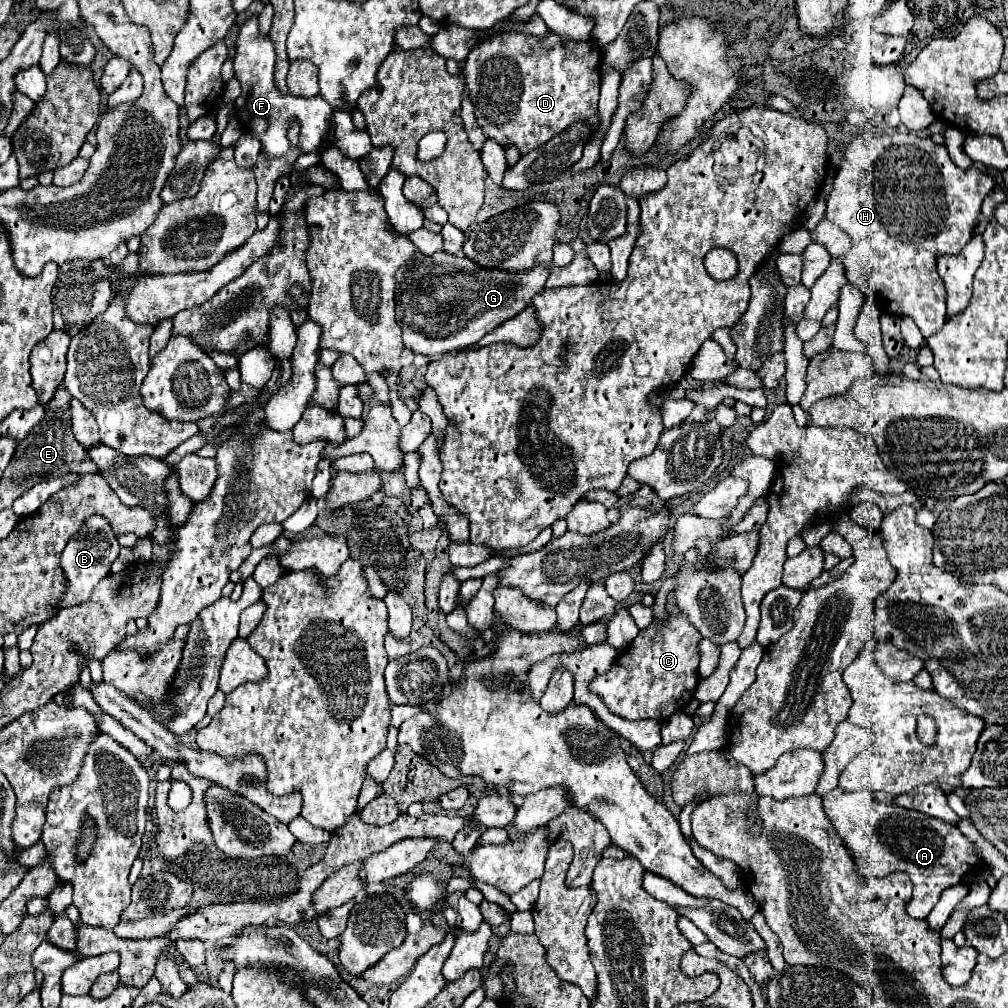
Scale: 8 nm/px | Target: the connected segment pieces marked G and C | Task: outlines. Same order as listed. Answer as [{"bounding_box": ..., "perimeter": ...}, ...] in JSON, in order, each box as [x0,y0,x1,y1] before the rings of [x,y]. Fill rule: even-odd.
[{"bounding_box":[396,242,574,358],"perimeter":[[[557,242],[550,267],[540,264],[530,272],[514,274],[504,270],[482,270],[464,256],[444,252],[432,256],[416,254],[396,272],[396,318],[402,326],[404,346],[416,354],[438,358],[478,342],[490,330],[522,312],[532,296],[544,288],[550,269],[567,266],[572,256],[574,250],[569,243]]]},{"bounding_box":[590,608,702,720],"perimeter":[[[678,608],[668,612],[664,622],[654,622],[632,640],[632,644],[620,654],[614,666],[590,682],[590,690],[596,692],[608,710],[626,720],[668,720],[692,700],[698,686],[700,652],[698,642],[702,636],[690,624],[686,614]]]}]

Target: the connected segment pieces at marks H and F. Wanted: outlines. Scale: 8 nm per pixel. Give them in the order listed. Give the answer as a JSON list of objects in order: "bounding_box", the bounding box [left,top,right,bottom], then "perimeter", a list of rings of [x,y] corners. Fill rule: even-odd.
[{"bounding_box":[826,132,992,338],"perimeter":[[[910,132],[884,136],[860,134],[846,148],[826,208],[826,220],[840,226],[852,242],[852,248],[841,259],[848,282],[858,286],[866,298],[870,298],[872,292],[872,302],[878,302],[882,312],[912,318],[920,332],[928,338],[934,330],[940,330],[946,320],[946,290],[936,272],[936,258],[940,254],[960,254],[970,242],[980,214],[980,204],[992,188],[992,176],[982,174],[976,168],[958,170],[946,148],[936,146],[928,136],[920,138]]]},{"bounding_box":[234,18,332,156],"perimeter":[[[250,18],[246,24],[242,24],[238,40],[236,40],[236,58],[234,58],[234,70],[236,78],[242,84],[242,94],[234,102],[236,104],[236,116],[246,124],[246,128],[260,140],[262,152],[270,156],[282,156],[290,150],[290,142],[286,138],[286,130],[290,120],[300,122],[300,146],[302,152],[318,150],[320,140],[332,120],[332,106],[322,100],[320,96],[314,98],[298,98],[292,94],[280,94],[274,86],[274,46],[270,44],[268,36],[260,36],[258,32],[258,18]]]}]

